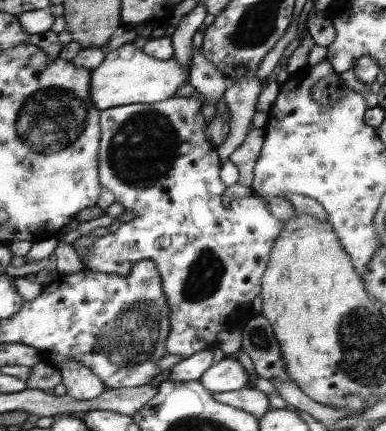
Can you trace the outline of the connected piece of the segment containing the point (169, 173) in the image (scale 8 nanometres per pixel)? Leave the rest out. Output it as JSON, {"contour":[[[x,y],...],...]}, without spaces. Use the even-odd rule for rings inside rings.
{"contour":[[[175,96],[157,104],[125,105],[100,111],[99,181],[102,187],[113,193],[115,197],[114,201],[134,213],[135,218],[128,222],[123,222],[116,231],[99,238],[95,244],[90,245],[90,249],[84,255],[80,255],[84,268],[101,273],[125,275],[135,262],[141,260],[150,260],[153,265],[157,266],[158,272],[162,277],[163,291],[165,292],[165,297],[170,308],[169,321],[171,329],[169,335],[166,337],[165,349],[169,355],[182,355],[182,359],[191,357],[194,353],[200,352],[202,349],[217,347],[215,338],[220,331],[238,329],[243,322],[255,314],[253,300],[261,293],[261,280],[269,263],[273,242],[279,237],[281,230],[286,226],[283,220],[276,218],[270,212],[269,202],[261,196],[249,195],[242,198],[235,197],[235,199],[232,199],[229,208],[223,206],[221,197],[223,197],[227,186],[220,178],[221,163],[216,147],[208,141],[208,137],[205,137],[204,129],[207,122],[201,113],[203,105],[204,103],[199,102],[197,98],[179,98]]]}

